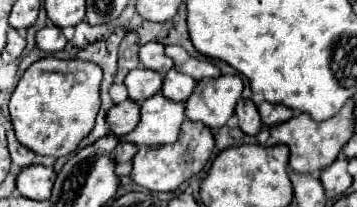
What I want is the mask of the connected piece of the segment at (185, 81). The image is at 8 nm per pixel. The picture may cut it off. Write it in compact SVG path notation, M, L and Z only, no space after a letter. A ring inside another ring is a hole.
M171 68L163 80L161 92L165 98L169 98L173 102L185 102L191 96L193 88L195 88L195 82L187 74Z

